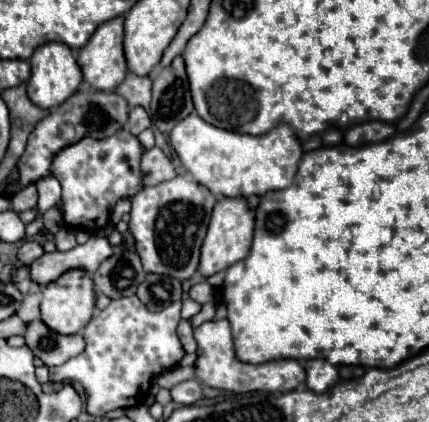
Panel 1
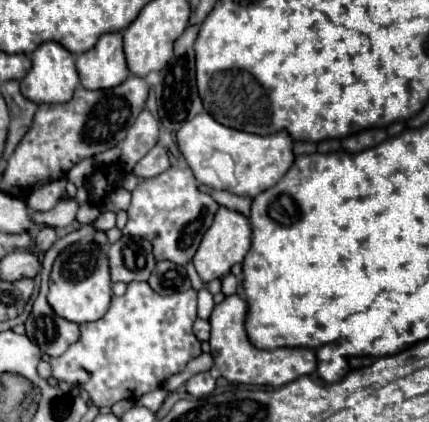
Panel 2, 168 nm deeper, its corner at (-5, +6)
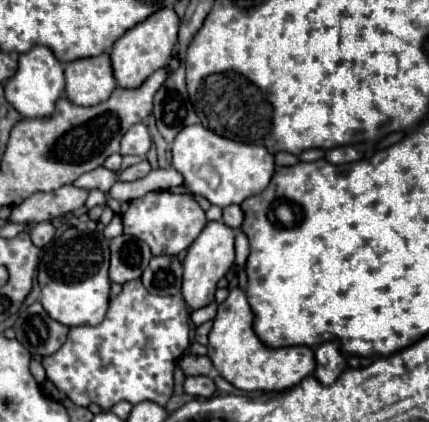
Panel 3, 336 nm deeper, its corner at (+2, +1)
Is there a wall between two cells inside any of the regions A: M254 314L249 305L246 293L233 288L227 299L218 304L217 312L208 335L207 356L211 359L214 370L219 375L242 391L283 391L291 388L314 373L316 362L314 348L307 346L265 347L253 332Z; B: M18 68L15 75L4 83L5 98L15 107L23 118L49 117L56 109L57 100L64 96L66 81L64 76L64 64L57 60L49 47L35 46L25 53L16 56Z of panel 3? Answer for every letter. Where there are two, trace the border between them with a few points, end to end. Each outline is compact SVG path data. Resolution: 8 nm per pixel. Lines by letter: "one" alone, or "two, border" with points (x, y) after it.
A: one
B: one

